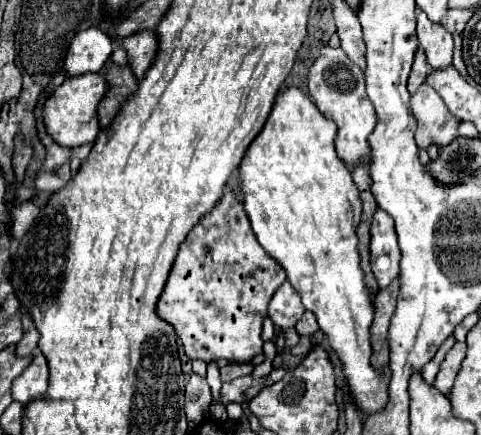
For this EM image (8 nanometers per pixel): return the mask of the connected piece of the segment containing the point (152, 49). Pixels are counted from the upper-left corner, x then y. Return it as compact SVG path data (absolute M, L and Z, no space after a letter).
M140 31L138 35L116 39L116 43L126 49L128 63L130 63L134 75L140 79L146 73L146 69L152 65L152 59L156 57L156 51L158 51L156 33L154 31Z

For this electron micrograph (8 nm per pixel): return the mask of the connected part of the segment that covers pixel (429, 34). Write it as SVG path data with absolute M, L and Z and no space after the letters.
M422 11L418 13L418 39L426 51L428 63L434 69L452 65L452 49L454 49L452 35L446 31L444 25L432 23Z

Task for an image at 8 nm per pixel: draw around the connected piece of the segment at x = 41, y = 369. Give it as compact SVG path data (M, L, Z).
M34 353L32 363L22 371L22 375L12 385L12 397L18 403L28 405L30 401L42 397L48 389L48 363L42 353Z

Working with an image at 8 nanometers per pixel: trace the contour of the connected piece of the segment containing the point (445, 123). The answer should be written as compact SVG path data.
M422 83L410 97L410 109L418 121L416 143L420 149L428 149L430 145L446 147L452 139L460 137L460 121L448 111L442 97L428 83Z

